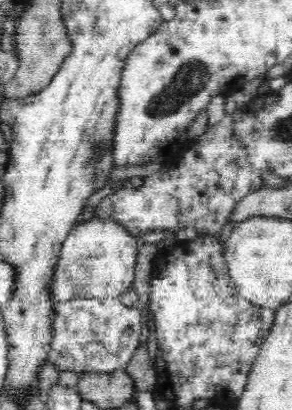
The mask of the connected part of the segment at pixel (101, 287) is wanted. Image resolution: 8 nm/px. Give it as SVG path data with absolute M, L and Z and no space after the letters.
M93 217L78 223L61 248L52 283L55 304L73 298L122 298L131 289L134 268L138 261L139 239L134 238L115 218Z

